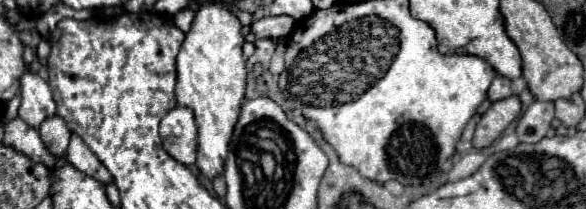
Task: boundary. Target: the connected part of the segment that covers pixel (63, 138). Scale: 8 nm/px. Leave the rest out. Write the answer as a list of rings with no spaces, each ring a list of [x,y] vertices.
[[[55,115],[55,117],[49,117],[41,127],[39,127],[39,133],[41,133],[41,139],[45,143],[45,147],[55,155],[55,157],[63,157],[65,155],[65,149],[69,145],[69,137],[71,137],[71,131],[67,129],[65,121]]]

